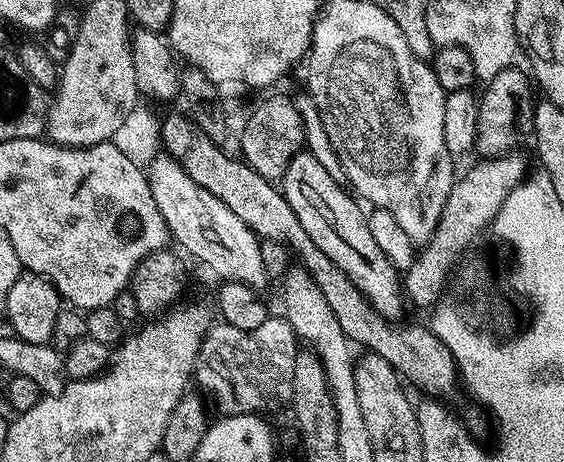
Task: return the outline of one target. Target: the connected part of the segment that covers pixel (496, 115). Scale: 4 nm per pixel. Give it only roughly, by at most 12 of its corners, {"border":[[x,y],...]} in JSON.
{"border":[[529,74],[487,78],[476,151],[499,157],[532,127]]}

